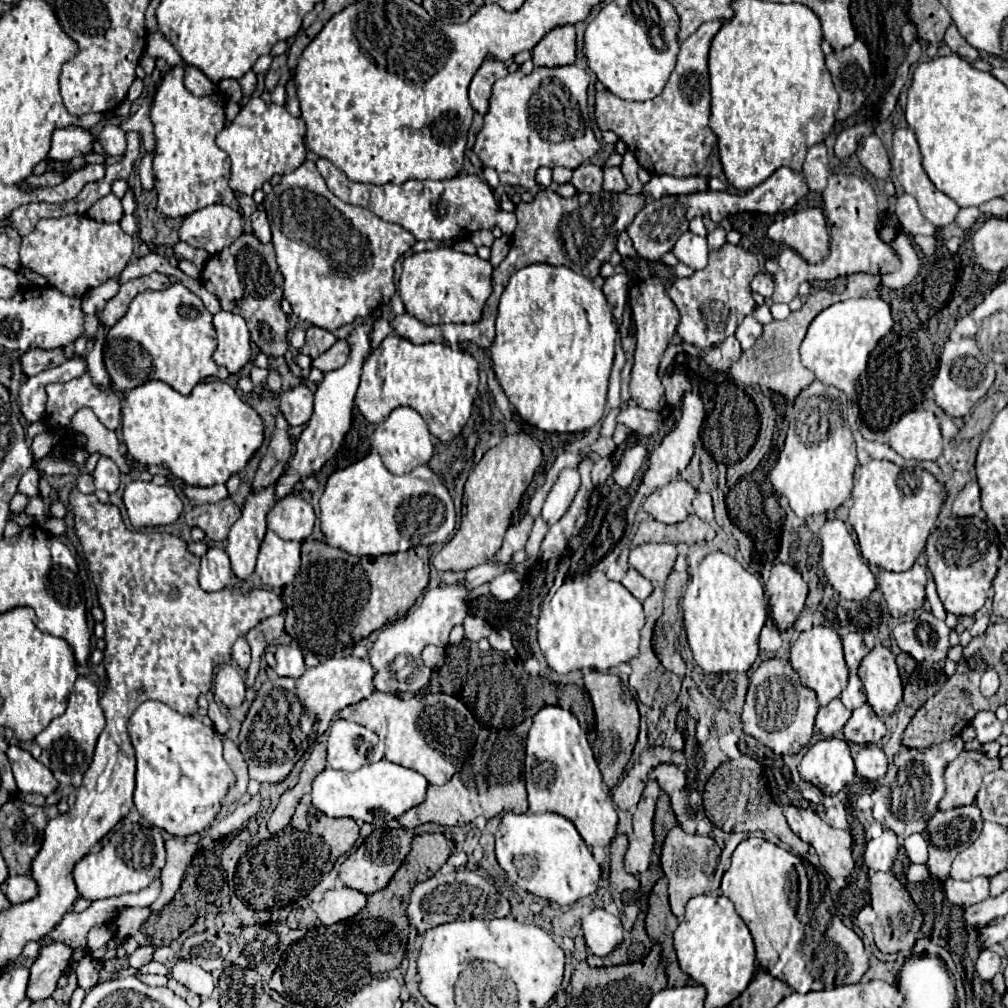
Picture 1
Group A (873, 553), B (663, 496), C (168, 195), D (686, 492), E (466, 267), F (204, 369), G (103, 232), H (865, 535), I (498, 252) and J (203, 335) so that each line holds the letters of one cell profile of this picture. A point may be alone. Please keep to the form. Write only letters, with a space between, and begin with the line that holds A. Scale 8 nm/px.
A H
B D
C
E
F J
G
I

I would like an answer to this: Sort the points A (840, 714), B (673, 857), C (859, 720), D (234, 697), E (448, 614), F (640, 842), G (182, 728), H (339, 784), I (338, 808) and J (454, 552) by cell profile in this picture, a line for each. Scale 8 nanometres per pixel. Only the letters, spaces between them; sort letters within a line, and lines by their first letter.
A
B
C
D
E
F
G
H I
J

